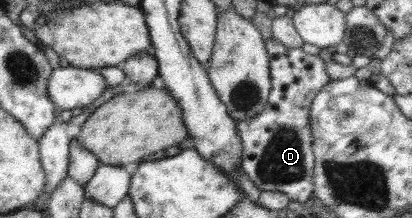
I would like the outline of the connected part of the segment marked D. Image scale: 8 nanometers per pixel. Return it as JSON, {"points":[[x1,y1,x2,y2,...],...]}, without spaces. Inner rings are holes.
{"points":[[272,38,271,40,266,41,266,51,270,59,270,78,271,78,271,89,269,92,268,101,266,107,262,110,262,113,256,115,256,117,244,121,237,122,237,131,240,135,242,141,242,160,241,160,241,169,247,174,247,177,261,190,261,191,278,191,288,195,290,200,294,202,308,202,310,197,313,194,314,185,313,185,313,170,315,165,315,156,312,148,313,134,311,133,310,125,310,108,314,97,318,94,318,91,331,79,326,73,326,65,322,58,318,55,312,56,312,54,306,54,302,48,290,49,289,47,284,47,282,43,278,43,276,39]]}

